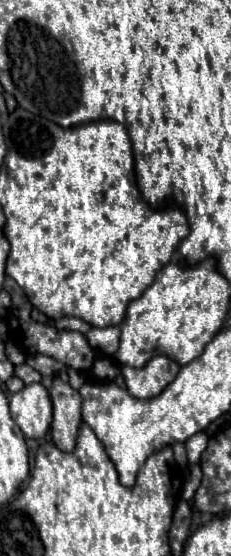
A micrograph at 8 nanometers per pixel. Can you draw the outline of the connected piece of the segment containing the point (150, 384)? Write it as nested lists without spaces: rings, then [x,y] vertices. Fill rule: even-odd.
[[[167,356],[151,358],[143,368],[123,368],[127,392],[137,400],[149,400],[159,396],[177,376],[179,366]]]

